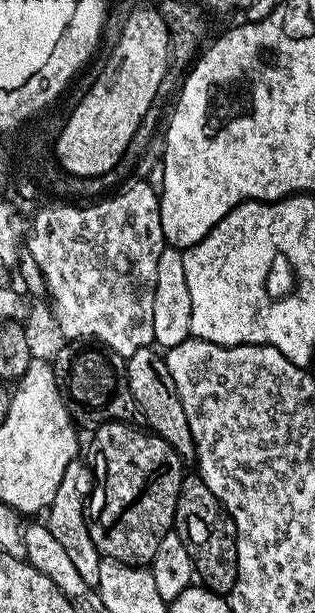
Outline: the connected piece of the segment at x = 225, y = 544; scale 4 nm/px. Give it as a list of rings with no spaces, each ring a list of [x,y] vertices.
[[[198,476],[184,479],[176,505],[174,533],[180,537],[182,544],[186,544],[186,552],[190,552],[190,560],[196,569],[195,577],[204,589],[221,596],[231,595],[238,580],[236,525],[218,496],[214,496],[214,492],[210,492],[210,488],[206,488],[206,484]]]

